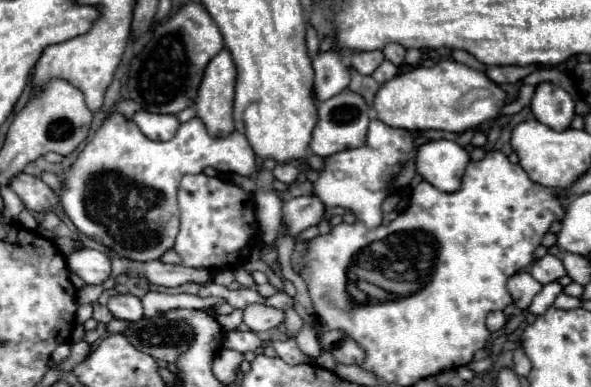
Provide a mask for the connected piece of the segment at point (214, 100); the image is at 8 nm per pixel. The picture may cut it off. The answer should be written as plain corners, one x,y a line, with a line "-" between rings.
221,50
205,68
197,88
195,110
213,138
225,138
235,130
233,120
235,64
227,50

